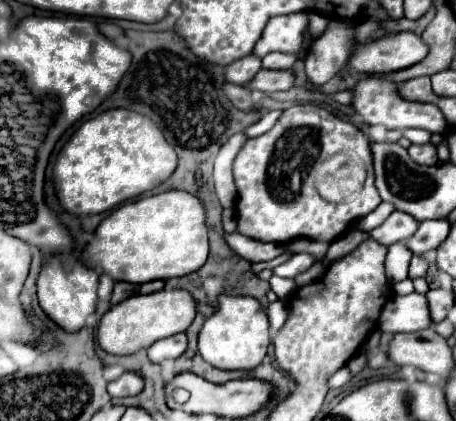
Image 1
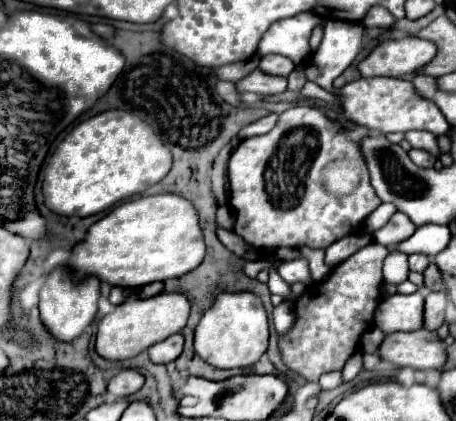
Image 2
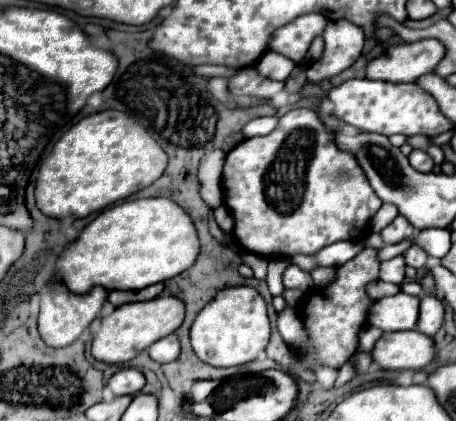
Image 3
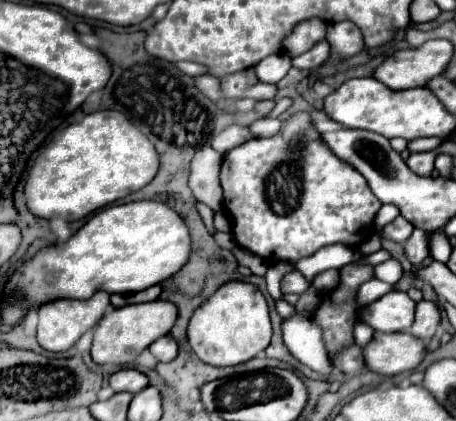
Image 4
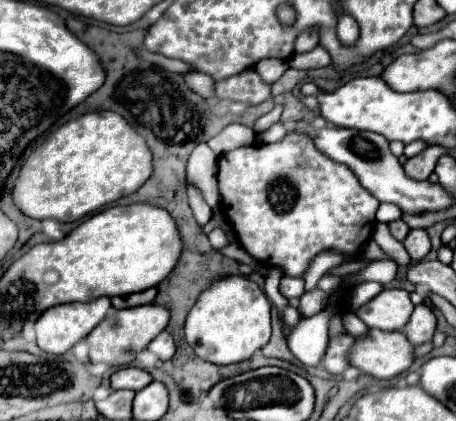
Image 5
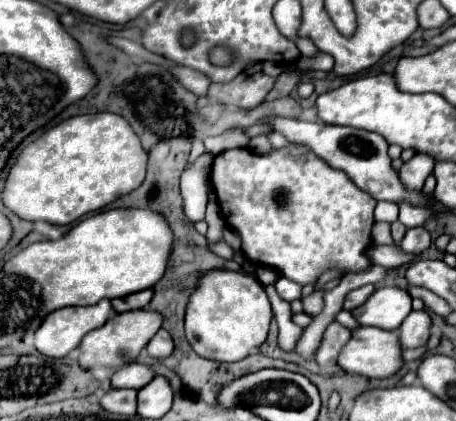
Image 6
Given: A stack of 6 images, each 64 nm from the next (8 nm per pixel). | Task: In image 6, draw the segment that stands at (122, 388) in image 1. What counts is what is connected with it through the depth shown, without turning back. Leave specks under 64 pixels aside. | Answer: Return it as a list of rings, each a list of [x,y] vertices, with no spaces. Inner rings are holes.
[[[126,364],[112,374],[112,388],[144,388],[154,378],[154,370],[144,364]]]

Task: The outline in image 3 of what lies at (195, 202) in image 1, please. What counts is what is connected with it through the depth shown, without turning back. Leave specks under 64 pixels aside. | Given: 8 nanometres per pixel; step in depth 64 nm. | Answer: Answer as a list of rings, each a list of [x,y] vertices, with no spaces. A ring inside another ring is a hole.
[[[140,198],[114,204],[100,212],[100,216],[82,230],[80,238],[76,238],[58,258],[54,274],[60,274],[62,282],[76,294],[84,294],[92,286],[104,286],[106,290],[130,290],[130,286],[122,284],[132,284],[132,290],[142,290],[188,270],[196,262],[196,254],[200,254],[200,242],[188,212],[170,198]]]

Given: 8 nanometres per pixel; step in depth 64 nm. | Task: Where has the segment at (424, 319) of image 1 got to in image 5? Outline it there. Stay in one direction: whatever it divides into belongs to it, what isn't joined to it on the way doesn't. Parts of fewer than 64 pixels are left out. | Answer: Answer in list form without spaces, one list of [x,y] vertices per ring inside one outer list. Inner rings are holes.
[[[386,288],[374,300],[356,310],[356,316],[378,330],[402,330],[408,324],[408,316],[412,316],[414,304],[406,290]]]

